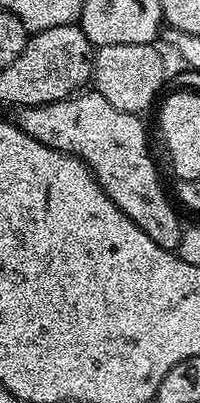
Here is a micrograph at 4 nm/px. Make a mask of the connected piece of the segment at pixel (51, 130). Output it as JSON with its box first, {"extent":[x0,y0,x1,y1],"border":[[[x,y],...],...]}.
{"extent":[19,91,184,250],"border":[[[88,91],[53,104],[19,109],[20,128],[30,134],[30,138],[67,156],[83,160],[114,206],[118,206],[118,210],[122,210],[122,214],[126,214],[134,226],[150,234],[158,246],[169,250],[179,249],[184,228],[180,224],[179,214],[172,209],[173,201],[170,196],[168,201],[160,185],[160,172],[148,153],[148,132],[140,121],[143,119],[137,113],[110,106],[100,92]]]}

